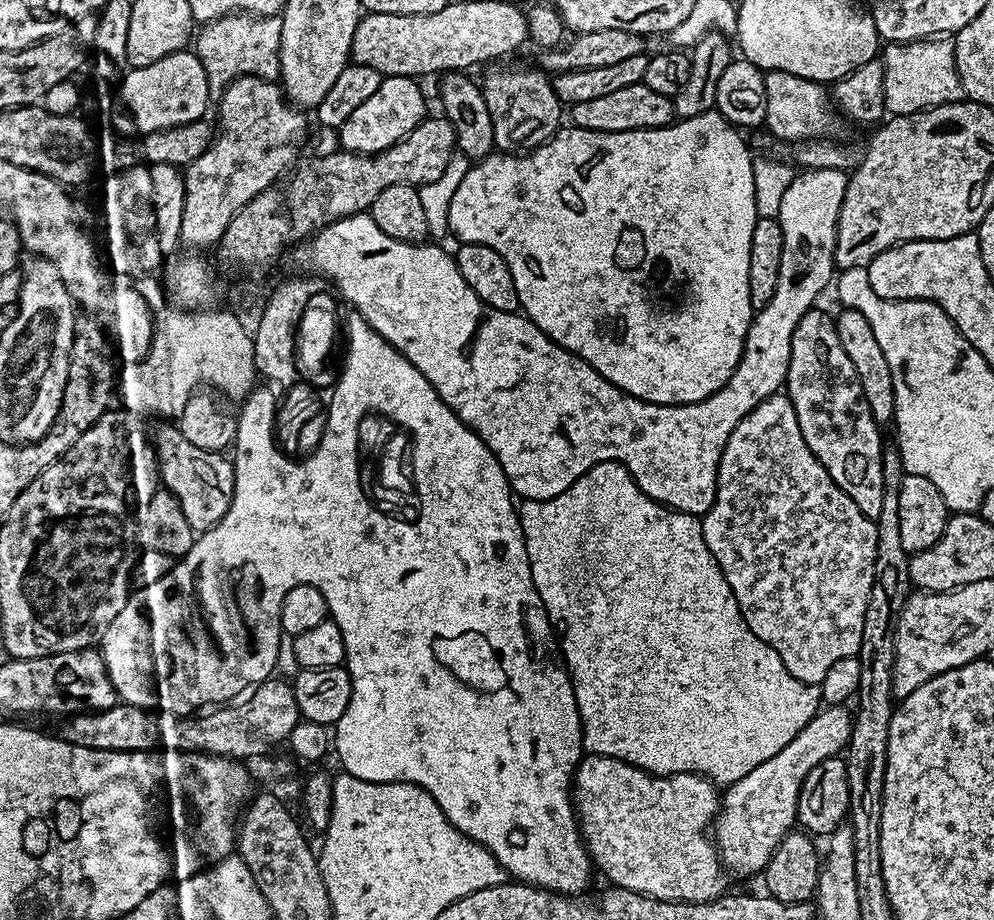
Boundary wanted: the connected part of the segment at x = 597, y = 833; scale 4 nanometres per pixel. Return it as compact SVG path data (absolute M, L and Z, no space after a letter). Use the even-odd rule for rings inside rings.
M588 754L581 759L580 765L576 767L576 775L572 781L572 802L576 810L576 822L580 826L580 835L583 836L584 843L588 846L588 855L592 858L595 871L599 875L601 872L608 879L609 885L634 890L652 900L669 900L679 904L711 904L713 900L718 900L725 895L726 873L724 865L720 862L720 853L717 852L713 837L710 835L716 813L720 810L718 788L711 780L707 780L704 776L698 776L694 772L676 772L670 777L657 776L641 768L635 768L633 764L622 762L618 758Z

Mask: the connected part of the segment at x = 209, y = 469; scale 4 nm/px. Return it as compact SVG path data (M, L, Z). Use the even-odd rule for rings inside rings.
M176 426L154 436L154 447L163 487L178 498L192 531L199 534L213 528L226 510L230 510L236 474L233 461L229 457L227 460L224 452L207 452L202 446L194 446L194 442Z

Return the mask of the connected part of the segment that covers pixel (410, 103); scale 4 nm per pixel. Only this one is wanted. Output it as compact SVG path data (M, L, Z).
M385 76L381 79L374 95L362 102L350 118L338 130L339 147L345 152L362 152L371 154L381 152L404 140L410 130L414 130L426 118L424 112L424 92L411 76Z

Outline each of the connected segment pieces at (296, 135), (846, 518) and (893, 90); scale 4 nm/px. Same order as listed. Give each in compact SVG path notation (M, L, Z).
M252 75L237 76L224 87L218 97L218 103L220 124L218 120L218 131L213 135L212 144L198 158L194 158L194 162L187 165L184 172L180 244L190 244L194 250L204 250L200 248L208 248L211 244L212 247L219 245L234 214L238 214L238 210L242 210L246 202L258 198L262 190L273 187L301 159L300 147L308 136L308 120L304 117L307 115L285 96L283 87L275 79Z
M777 394L758 402L738 426L734 426L734 434L726 442L722 450L722 458L716 475L716 493L714 506L702 516L702 534L706 538L706 546L710 554L718 562L726 582L730 582L730 590L742 610L742 618L746 618L746 626L758 634L762 642L773 647L782 658L786 669L802 683L819 685L826 678L826 670L838 662L838 658L850 658L859 653L862 646L862 622L866 622L866 602L870 602L870 590L874 586L874 554L878 550L878 534L876 521L866 518L858 506L830 478L828 471L818 462L818 458L806 446L806 438L802 438L802 426L798 426L798 414L794 414L794 406L786 394Z
M951 39L915 40L909 44L889 43L883 49L882 59L884 107L892 116L923 112L939 104L955 104L964 96L964 87L956 69L956 49Z

